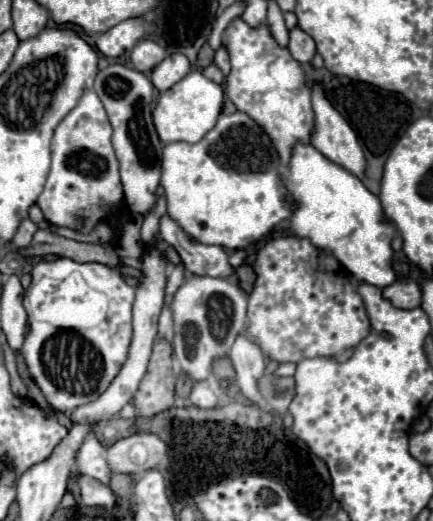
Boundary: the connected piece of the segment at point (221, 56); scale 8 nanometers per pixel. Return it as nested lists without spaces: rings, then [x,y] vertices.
[[[220,48],[220,50],[216,52],[216,56],[214,56],[214,64],[222,70],[224,76],[228,76],[228,72],[230,72],[230,60],[228,60],[228,52],[226,52],[224,48]]]

